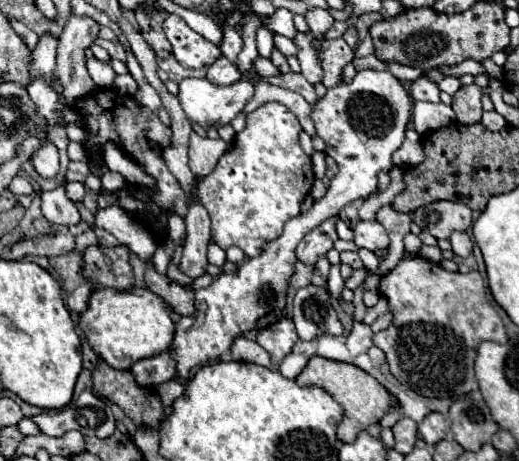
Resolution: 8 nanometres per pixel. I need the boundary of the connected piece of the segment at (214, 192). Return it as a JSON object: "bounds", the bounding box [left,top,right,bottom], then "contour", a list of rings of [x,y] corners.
{"bounds":[196,105,314,257],"contour":[[[262,105],[246,117],[246,127],[236,135],[232,147],[220,157],[218,167],[208,177],[198,181],[196,195],[208,209],[208,215],[212,219],[212,237],[216,237],[218,245],[224,245],[224,249],[228,249],[230,245],[238,245],[248,257],[254,257],[260,253],[260,245],[264,241],[280,237],[284,223],[300,213],[300,205],[310,193],[314,181],[312,161],[298,143],[300,131],[302,127],[298,119],[284,105]]]}

